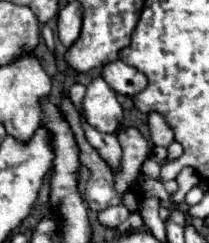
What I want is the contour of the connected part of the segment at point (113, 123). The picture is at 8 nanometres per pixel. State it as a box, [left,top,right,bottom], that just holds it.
[84,75,124,133]

